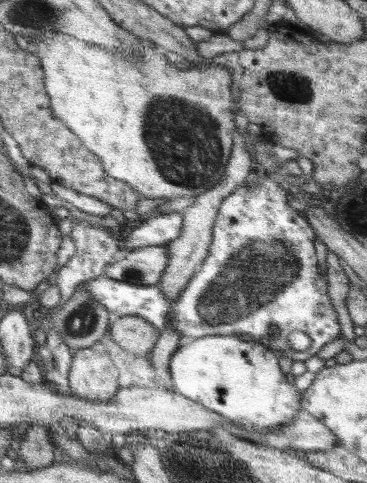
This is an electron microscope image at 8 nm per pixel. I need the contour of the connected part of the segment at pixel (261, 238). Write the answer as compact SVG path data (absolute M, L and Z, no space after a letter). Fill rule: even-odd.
M256 171L250 175L252 180L258 181L258 186L256 188L246 188L245 182L238 189L235 189L228 197L225 197L222 200L221 206L219 207L216 221L214 222L213 227L213 236L212 243L209 247L209 254L205 257L205 260L200 265L196 273L188 280L186 287L180 292L180 295L177 297L178 301L166 301L167 297L162 293L161 285L134 285L130 282L118 281L108 277L105 273L95 277L94 279L89 280L88 282L83 282L87 292L90 292L90 297L94 298L96 303L104 305L104 309L110 313L111 316L115 318L120 318L128 315L140 316L143 317L146 321L149 321L160 333L163 329L164 323L171 321L173 323L171 327L177 329L179 333L184 337L184 340L194 340L199 337L206 336L215 336L215 335L250 335L255 341L263 341L268 349L272 350L274 353L280 352L283 356L291 357L293 360L304 361L309 357L316 355L317 351L320 351L324 345L329 344L334 338L340 338L340 324L336 318L336 312L331 305L331 300L328 297L328 284L326 278L322 277L320 274L316 259L316 252L313 247L314 233L313 229L310 227L310 224L305 220L303 214L292 208L287 204L288 189L285 184L281 182L276 182L273 180L273 176L268 176L266 171L261 172ZM270 327L278 327L278 336L272 337L269 333ZM295 331L301 331L310 337L312 340L311 346L304 351L296 351L292 349L292 346L289 344L289 337L291 333Z

